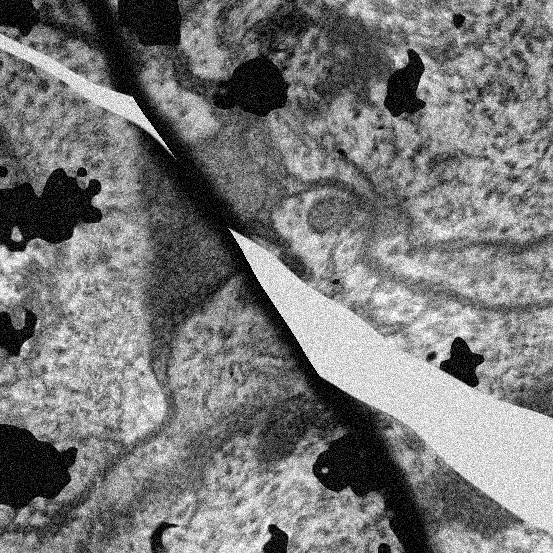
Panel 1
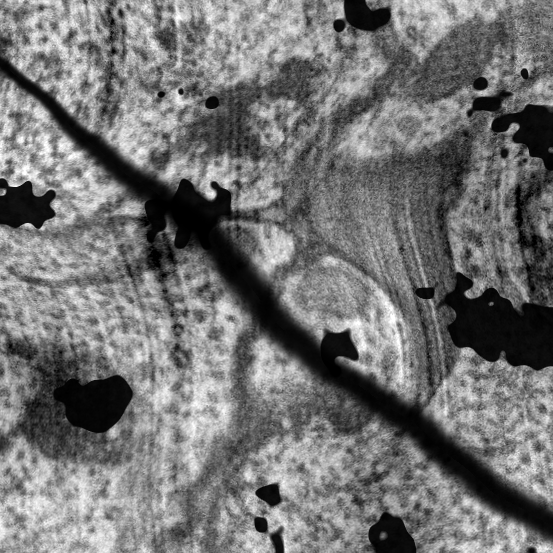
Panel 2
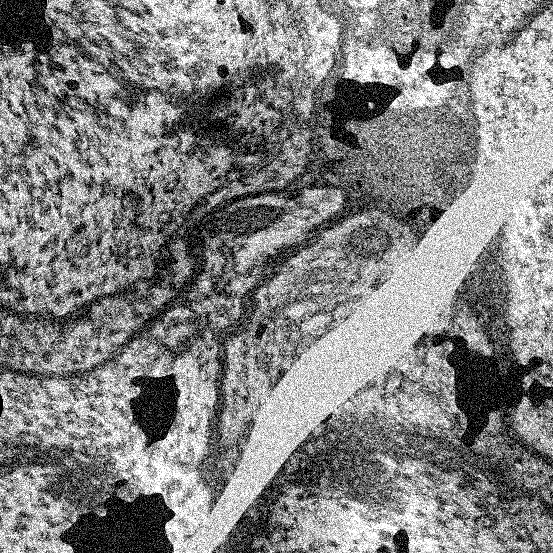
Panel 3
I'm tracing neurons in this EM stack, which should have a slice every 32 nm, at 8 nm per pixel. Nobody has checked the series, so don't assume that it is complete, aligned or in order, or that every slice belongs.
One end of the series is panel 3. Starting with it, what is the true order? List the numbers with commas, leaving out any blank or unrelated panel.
3, 1, 2

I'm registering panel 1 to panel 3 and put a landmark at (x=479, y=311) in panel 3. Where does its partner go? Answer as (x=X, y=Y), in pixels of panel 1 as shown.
(x=181, y=311)

